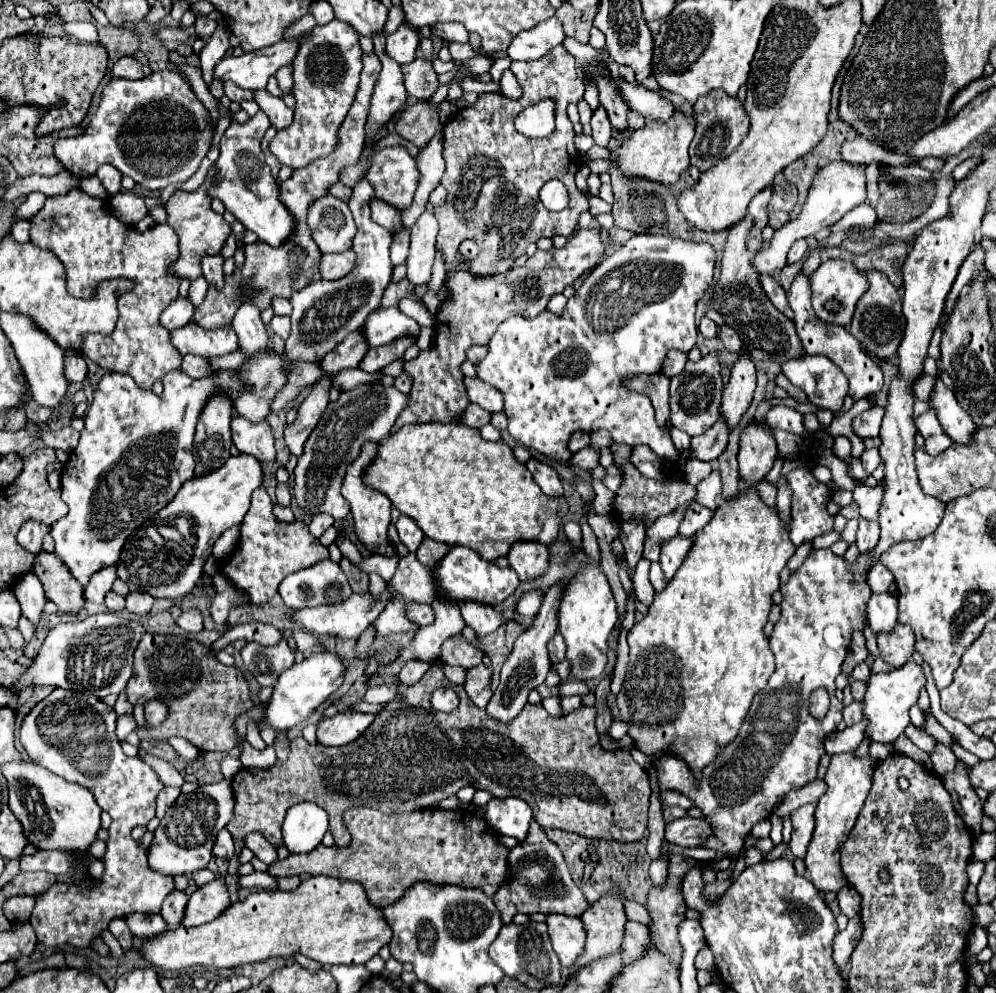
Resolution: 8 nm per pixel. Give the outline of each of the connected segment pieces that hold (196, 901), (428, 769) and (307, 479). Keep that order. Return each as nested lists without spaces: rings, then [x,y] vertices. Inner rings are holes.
[[[214,878],[212,882],[198,886],[186,904],[182,926],[200,926],[212,922],[212,918],[220,916],[224,908],[228,908],[230,896],[224,884],[224,878]]]
[[[436,662],[428,668],[428,672],[422,676],[420,682],[416,684],[402,684],[398,676],[370,676],[366,686],[372,688],[372,686],[380,686],[380,684],[388,684],[388,686],[396,686],[398,688],[398,696],[384,704],[384,708],[376,714],[374,722],[368,726],[368,730],[354,742],[346,744],[346,746],[338,746],[338,748],[324,748],[322,744],[308,744],[302,736],[294,738],[292,744],[290,744],[290,754],[288,754],[288,760],[284,762],[278,762],[270,768],[242,768],[234,778],[232,778],[232,790],[234,790],[234,798],[236,798],[236,806],[234,806],[234,818],[226,824],[228,832],[232,834],[234,840],[244,840],[246,834],[250,832],[262,832],[266,836],[266,840],[272,844],[272,846],[280,846],[282,844],[282,822],[284,822],[284,816],[288,812],[290,806],[298,804],[298,802],[304,802],[304,800],[310,800],[310,802],[316,802],[320,804],[328,816],[330,816],[330,832],[336,840],[338,846],[348,846],[350,842],[340,842],[340,836],[342,838],[348,838],[348,828],[344,826],[344,820],[342,820],[342,814],[348,810],[348,808],[354,808],[354,806],[370,806],[374,810],[380,810],[380,812],[386,812],[386,814],[402,814],[402,812],[410,812],[410,810],[416,810],[416,808],[428,808],[432,804],[438,804],[440,800],[448,798],[448,796],[454,796],[462,786],[474,786],[474,788],[480,788],[480,790],[486,790],[490,792],[494,798],[508,798],[508,796],[516,796],[516,798],[522,798],[530,804],[532,812],[534,812],[534,820],[542,826],[542,828],[558,828],[558,830],[568,830],[568,832],[574,832],[574,834],[580,834],[580,836],[586,836],[586,838],[604,838],[604,840],[618,840],[618,842],[636,842],[636,840],[642,840],[644,838],[644,832],[646,832],[646,824],[648,824],[648,806],[650,806],[650,784],[648,784],[648,774],[640,768],[640,764],[632,758],[632,754],[628,750],[614,750],[614,752],[608,752],[600,746],[598,742],[598,734],[596,734],[596,726],[594,726],[594,718],[596,718],[596,710],[594,708],[588,708],[588,706],[580,706],[578,710],[570,712],[570,714],[564,714],[560,718],[552,718],[548,716],[548,712],[544,712],[541,702],[542,698],[536,690],[534,694],[534,700],[530,700],[532,696],[532,690],[528,696],[528,702],[531,704],[526,704],[522,708],[522,712],[512,720],[512,722],[498,722],[494,718],[490,718],[486,714],[486,710],[482,708],[476,708],[476,704],[468,698],[466,690],[462,686],[454,686],[448,682],[448,678],[444,676],[442,672],[442,664]],[[440,686],[450,686],[458,698],[460,698],[460,704],[454,712],[438,712],[432,708],[430,704],[430,696],[436,688]]]
[[[380,382],[376,384],[360,384],[354,390],[342,392],[336,402],[332,402],[318,426],[312,430],[304,444],[304,452],[298,458],[298,466],[294,468],[294,496],[302,510],[310,514],[326,512],[334,516],[334,520],[344,520],[350,512],[350,504],[342,498],[340,486],[344,480],[346,466],[360,454],[360,448],[368,440],[382,440],[390,434],[392,424],[400,408],[404,408],[408,396],[396,392],[392,386],[384,388]]]

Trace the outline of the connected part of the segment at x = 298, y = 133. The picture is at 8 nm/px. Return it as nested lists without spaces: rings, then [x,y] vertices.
[[[340,20],[316,26],[314,34],[300,44],[292,68],[292,94],[296,98],[294,120],[270,140],[270,152],[280,160],[280,164],[296,170],[332,154],[338,144],[338,128],[354,102],[362,72],[362,50],[356,30]]]

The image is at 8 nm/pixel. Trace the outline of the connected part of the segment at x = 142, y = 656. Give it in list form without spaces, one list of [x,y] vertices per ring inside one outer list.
[[[144,634],[134,652],[134,674],[126,686],[130,704],[146,704],[160,700],[168,706],[168,716],[162,724],[148,728],[154,740],[180,736],[198,750],[214,750],[228,754],[236,748],[234,720],[240,712],[254,704],[248,696],[248,684],[236,666],[220,664],[212,650],[186,636]]]

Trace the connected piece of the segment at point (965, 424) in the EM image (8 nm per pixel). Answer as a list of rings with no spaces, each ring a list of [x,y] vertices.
[[[940,374],[936,376],[936,384],[930,394],[930,408],[936,412],[940,426],[952,438],[952,442],[962,446],[972,444],[976,424],[972,422],[968,412],[962,406],[958,406],[954,392],[944,386],[944,382],[940,380]]]

